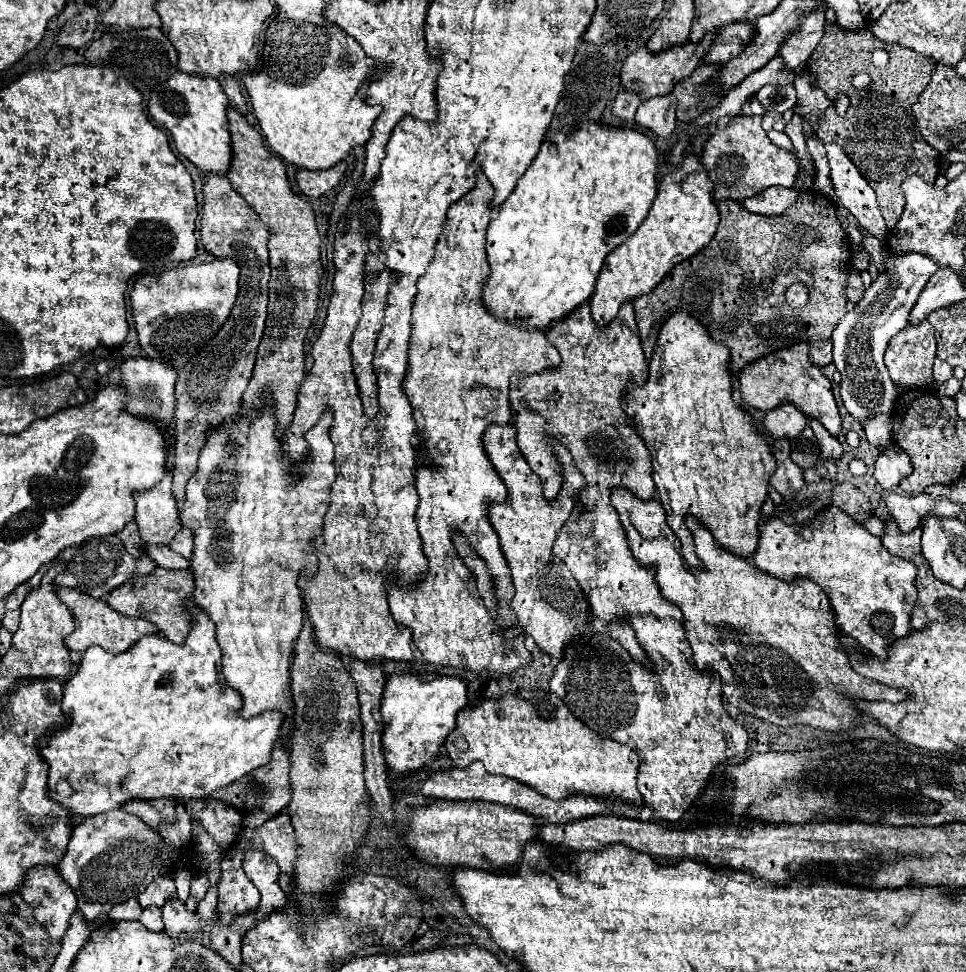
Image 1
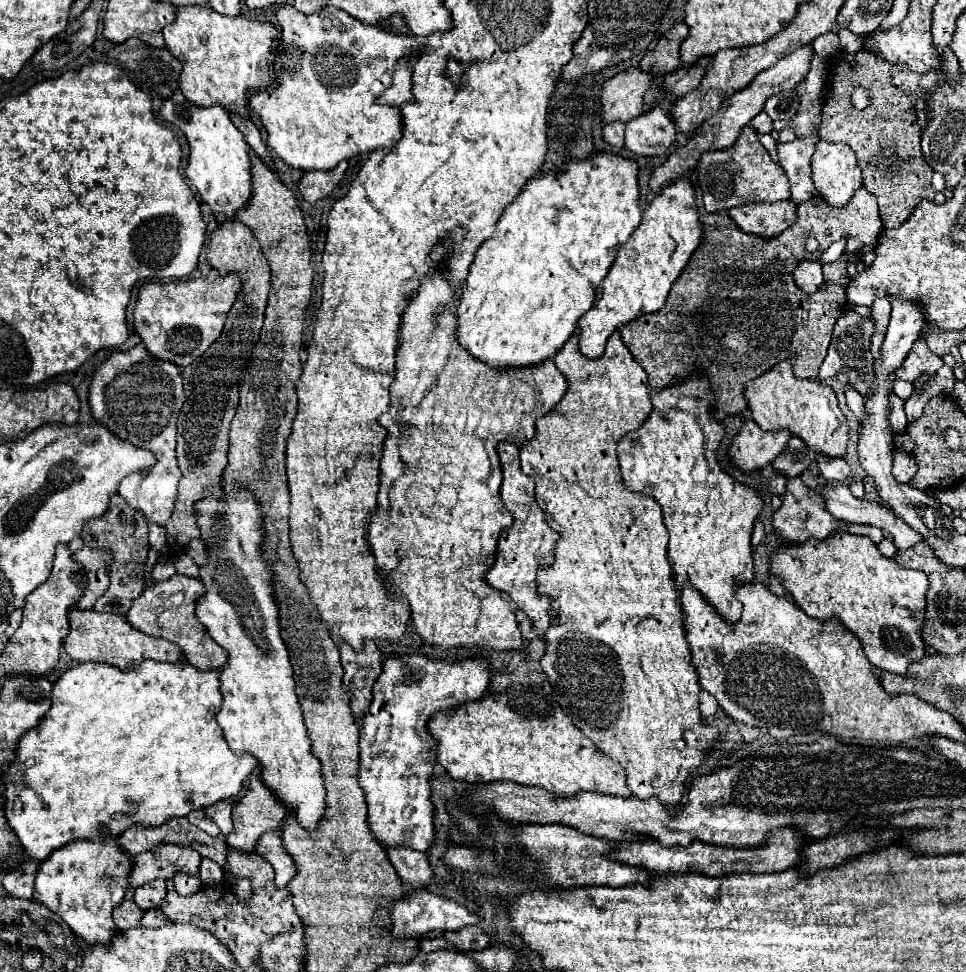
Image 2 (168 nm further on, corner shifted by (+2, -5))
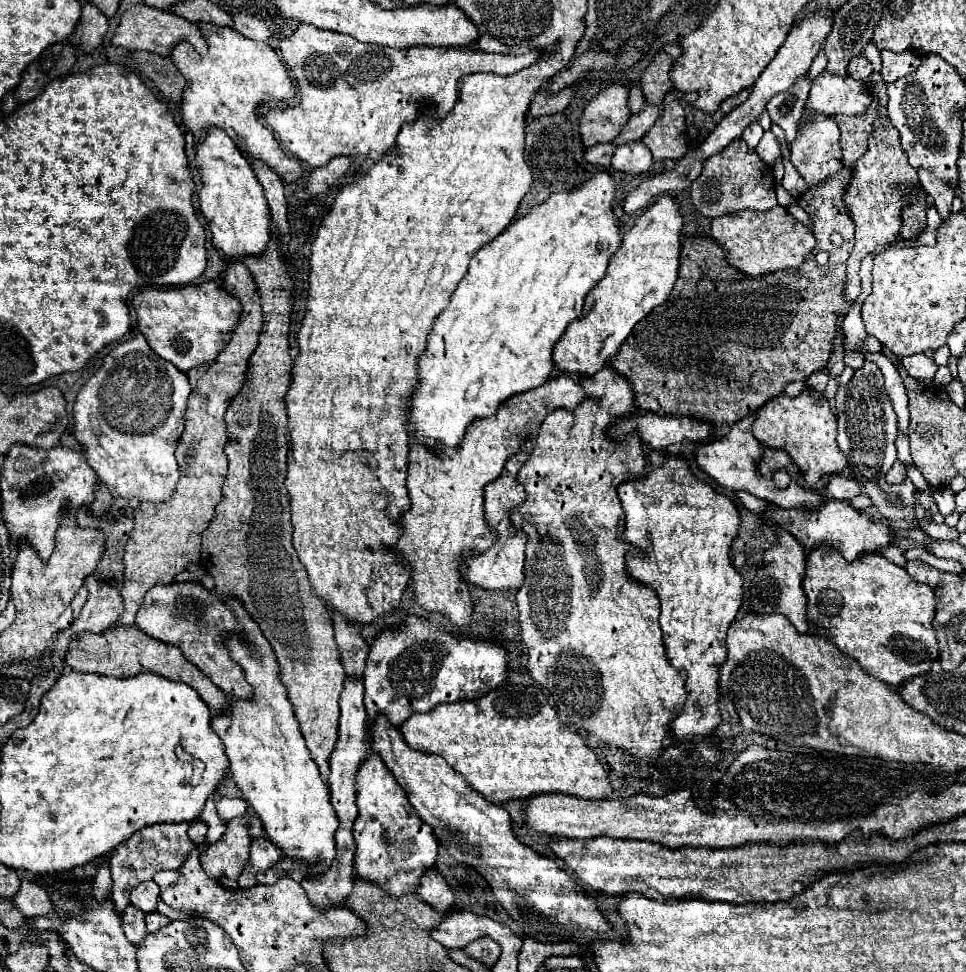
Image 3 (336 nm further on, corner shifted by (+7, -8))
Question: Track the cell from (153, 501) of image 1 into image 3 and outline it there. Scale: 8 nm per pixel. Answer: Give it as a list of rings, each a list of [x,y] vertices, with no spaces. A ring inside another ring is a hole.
[[[136,334],[134,338],[122,342],[120,346],[116,346],[106,358],[104,358],[104,364],[96,370],[96,374],[82,386],[82,390],[78,392],[76,396],[76,404],[74,404],[74,436],[76,440],[80,442],[82,448],[86,448],[86,458],[88,458],[88,464],[92,466],[92,470],[98,474],[98,478],[108,486],[110,494],[114,498],[124,498],[124,500],[132,500],[132,498],[138,498],[142,502],[168,502],[168,498],[172,498],[174,490],[176,490],[176,482],[180,478],[180,470],[178,470],[178,464],[176,464],[176,458],[174,458],[174,448],[178,444],[178,438],[184,430],[184,410],[186,410],[186,404],[188,404],[188,396],[190,396],[190,382],[186,378],[184,372],[180,372],[174,364],[162,360],[160,356],[156,356],[148,342],[144,340],[142,334]]]

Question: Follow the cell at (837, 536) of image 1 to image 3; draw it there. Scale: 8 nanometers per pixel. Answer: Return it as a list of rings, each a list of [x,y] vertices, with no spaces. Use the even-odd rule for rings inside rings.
[[[820,544],[806,558],[806,574],[802,580],[808,598],[808,632],[824,636],[838,646],[840,652],[858,660],[858,664],[874,678],[898,686],[904,680],[924,674],[938,660],[938,644],[932,628],[934,592],[928,584],[920,584],[908,576],[902,566],[892,564],[880,554],[864,554],[856,562],[846,562],[840,552],[828,544]]]

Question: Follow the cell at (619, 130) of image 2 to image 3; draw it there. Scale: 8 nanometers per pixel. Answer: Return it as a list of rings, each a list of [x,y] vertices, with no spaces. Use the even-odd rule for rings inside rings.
[[[606,142],[606,144],[596,144],[596,146],[590,146],[586,152],[586,160],[590,164],[596,164],[596,166],[610,166],[610,160],[612,160],[612,154],[614,154],[616,146],[612,142]]]

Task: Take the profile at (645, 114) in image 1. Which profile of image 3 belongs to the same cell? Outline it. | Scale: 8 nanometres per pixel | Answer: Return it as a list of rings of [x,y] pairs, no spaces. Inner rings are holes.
[[[642,140],[626,142],[624,146],[618,146],[612,156],[612,168],[630,174],[646,172],[652,164],[654,164],[652,152],[648,150],[648,146],[644,146]]]

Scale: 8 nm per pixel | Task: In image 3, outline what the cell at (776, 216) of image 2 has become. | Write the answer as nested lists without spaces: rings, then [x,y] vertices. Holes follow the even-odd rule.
[[[782,206],[766,212],[740,210],[734,214],[724,214],[712,220],[712,236],[720,242],[724,252],[728,252],[728,262],[748,276],[762,276],[766,272],[786,268],[796,270],[816,246],[814,234]]]

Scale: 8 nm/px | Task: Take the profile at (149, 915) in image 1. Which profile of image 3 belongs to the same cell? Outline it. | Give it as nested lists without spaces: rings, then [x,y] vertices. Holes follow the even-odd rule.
[[[150,912],[146,914],[146,928],[148,932],[158,932],[160,928],[164,928],[166,924],[170,924],[170,918],[158,914],[158,912]]]

